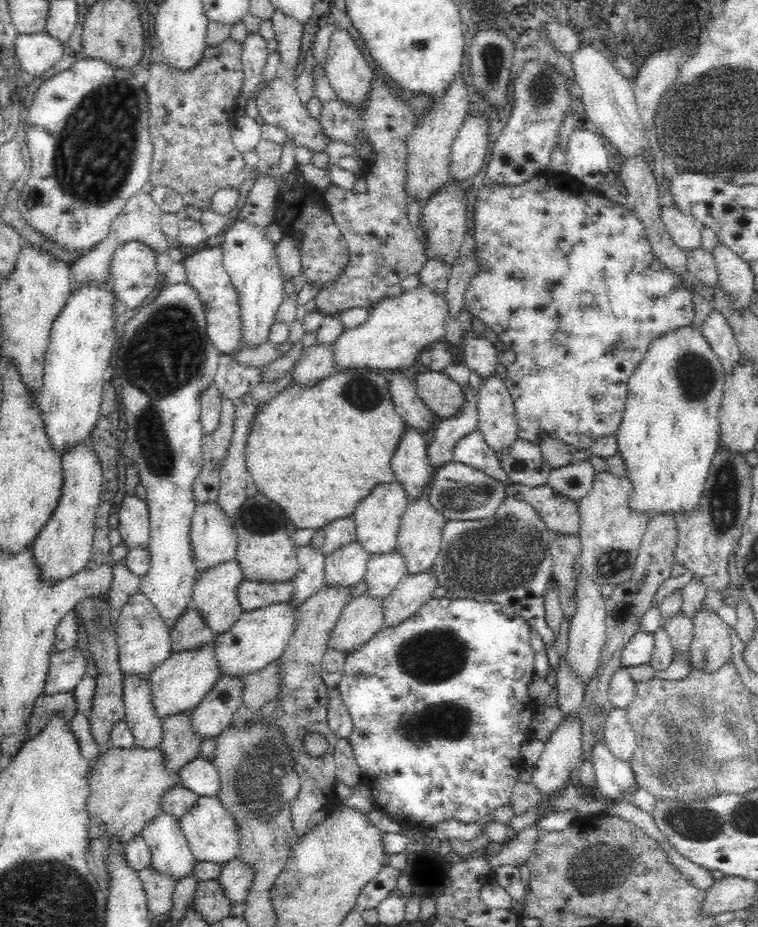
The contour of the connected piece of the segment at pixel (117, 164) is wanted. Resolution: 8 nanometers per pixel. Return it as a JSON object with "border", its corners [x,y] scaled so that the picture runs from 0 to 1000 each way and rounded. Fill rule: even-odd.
{"border":[[[111,61],[100,65],[90,76],[71,80],[63,84],[58,91],[50,95],[46,105],[37,119],[34,127],[33,148],[36,151],[34,160],[37,161],[38,193],[34,195],[24,224],[33,235],[33,238],[50,250],[65,255],[77,263],[86,266],[87,270],[119,270],[125,263],[129,263],[145,248],[146,239],[161,229],[161,223],[173,215],[173,211],[187,208],[187,202],[197,196],[199,189],[199,175],[203,166],[203,156],[201,153],[197,137],[197,108],[191,93],[185,92],[179,85],[181,81],[172,73],[150,73],[140,65],[133,63]]]}

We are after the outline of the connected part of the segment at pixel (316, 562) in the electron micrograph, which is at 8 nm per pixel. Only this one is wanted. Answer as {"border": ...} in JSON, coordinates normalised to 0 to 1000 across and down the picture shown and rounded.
{"border":[[[412,585],[392,591],[394,615],[388,627],[387,652],[398,652],[405,645],[417,641],[429,630],[429,595],[412,590]]]}

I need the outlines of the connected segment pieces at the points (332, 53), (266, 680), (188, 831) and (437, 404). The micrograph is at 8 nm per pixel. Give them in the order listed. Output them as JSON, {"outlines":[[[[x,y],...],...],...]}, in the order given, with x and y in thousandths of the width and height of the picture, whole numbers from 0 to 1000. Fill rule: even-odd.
{"outlines":[[[[443,31],[438,36],[429,78],[449,108],[467,114],[480,114],[492,78],[470,43],[456,32]]],[[[368,710],[359,712],[342,724],[330,725],[322,731],[321,754],[317,764],[306,773],[306,780],[328,777],[347,759],[368,750],[371,729],[368,729]]],[[[288,858],[265,859],[259,865],[257,872],[245,876],[236,885],[237,892],[243,896],[260,930],[274,928],[296,932],[315,923],[318,914],[317,890],[311,888],[311,881],[306,881],[306,876],[296,872]]],[[[561,400],[547,408],[551,428],[574,449],[594,451],[611,436],[611,415],[602,414],[584,400]]]]}

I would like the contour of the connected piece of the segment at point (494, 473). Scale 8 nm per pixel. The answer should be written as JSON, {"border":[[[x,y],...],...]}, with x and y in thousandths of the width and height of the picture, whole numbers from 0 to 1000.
{"border":[[[633,463],[617,466],[612,472],[603,475],[602,481],[596,483],[596,496],[632,505],[644,513],[668,523],[674,521],[674,518],[660,504],[656,488],[644,481]]]}

